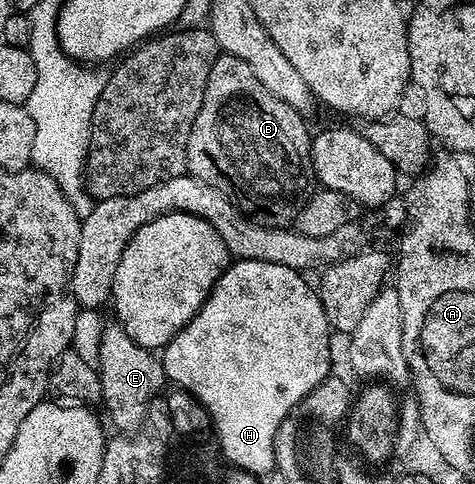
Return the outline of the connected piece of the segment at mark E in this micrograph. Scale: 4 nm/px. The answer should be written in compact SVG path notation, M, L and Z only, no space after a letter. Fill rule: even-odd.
M108 322L104 325L102 346L98 371L104 398L103 407L108 407L108 416L112 424L124 434L131 434L141 428L152 401L161 395L160 387L166 384L163 363L155 351L141 346L126 334L126 330L118 322Z

